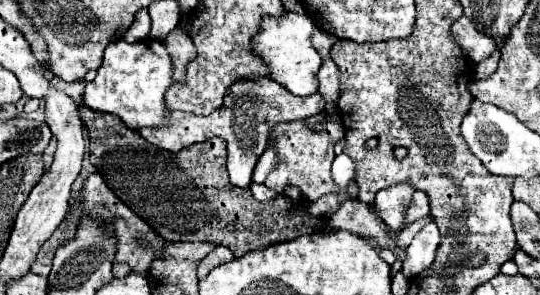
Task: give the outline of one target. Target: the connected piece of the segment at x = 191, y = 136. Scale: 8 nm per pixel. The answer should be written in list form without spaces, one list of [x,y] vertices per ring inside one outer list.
[[[267,76],[261,78],[243,78],[229,86],[229,92],[223,100],[223,110],[215,110],[211,116],[195,116],[189,112],[173,112],[167,122],[159,128],[141,128],[141,136],[167,150],[167,152],[179,152],[191,144],[205,142],[211,138],[221,138],[227,142],[227,170],[233,184],[239,184],[241,188],[247,188],[251,184],[253,168],[263,154],[267,146],[267,134],[269,130],[279,122],[291,122],[291,120],[303,120],[309,116],[315,116],[325,110],[325,100],[319,92],[315,92],[309,98],[299,98],[289,94],[289,90],[281,88],[277,82],[273,82]]]

